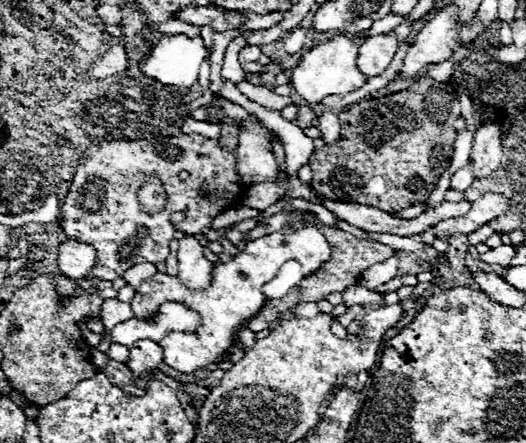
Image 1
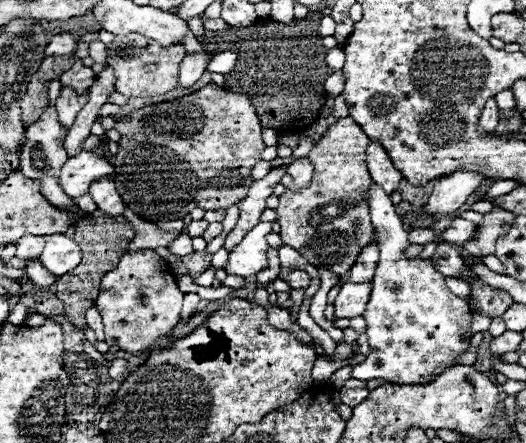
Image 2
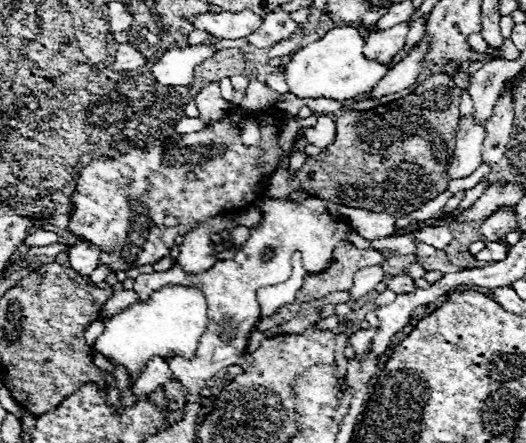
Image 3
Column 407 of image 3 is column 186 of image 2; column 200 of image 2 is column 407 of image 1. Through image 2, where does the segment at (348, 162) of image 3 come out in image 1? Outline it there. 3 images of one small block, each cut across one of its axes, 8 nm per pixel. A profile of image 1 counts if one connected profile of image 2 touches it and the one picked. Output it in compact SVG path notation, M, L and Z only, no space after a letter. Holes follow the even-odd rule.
M422 76L408 90L382 98L362 100L340 112L338 118L342 126L340 138L334 144L326 144L324 148L314 150L310 156L314 192L330 200L366 204L394 214L418 202L426 202L428 196L436 190L440 174L450 166L452 144L456 140L454 122L460 118L460 100L450 84Z

